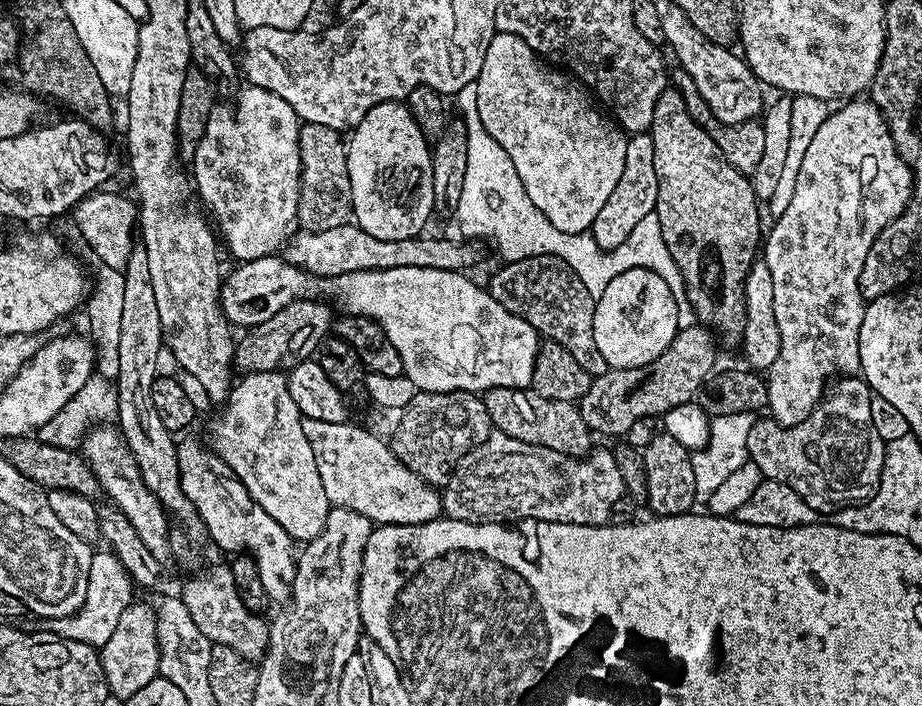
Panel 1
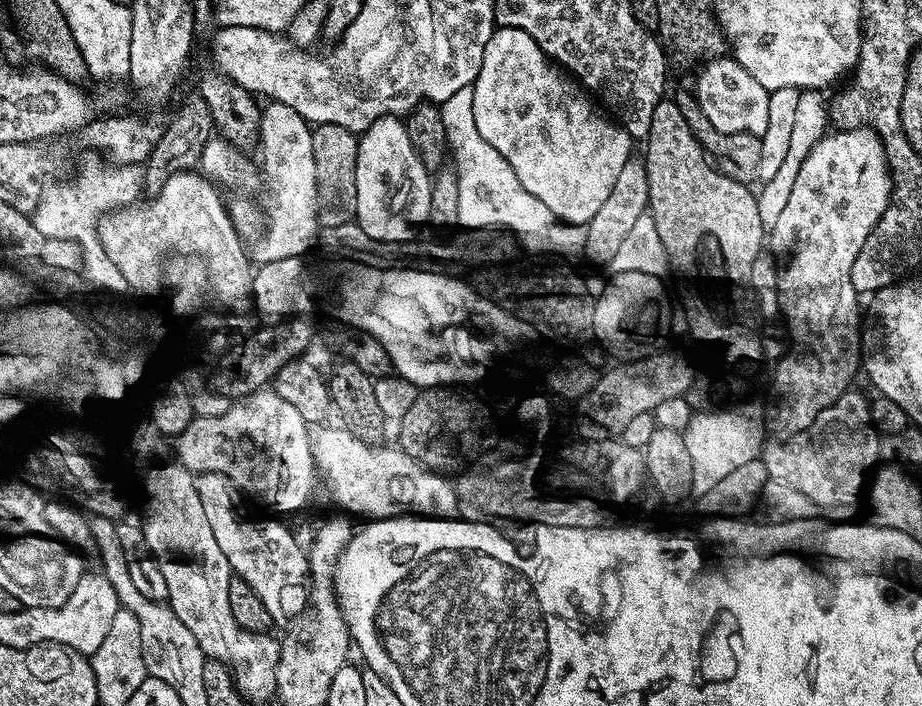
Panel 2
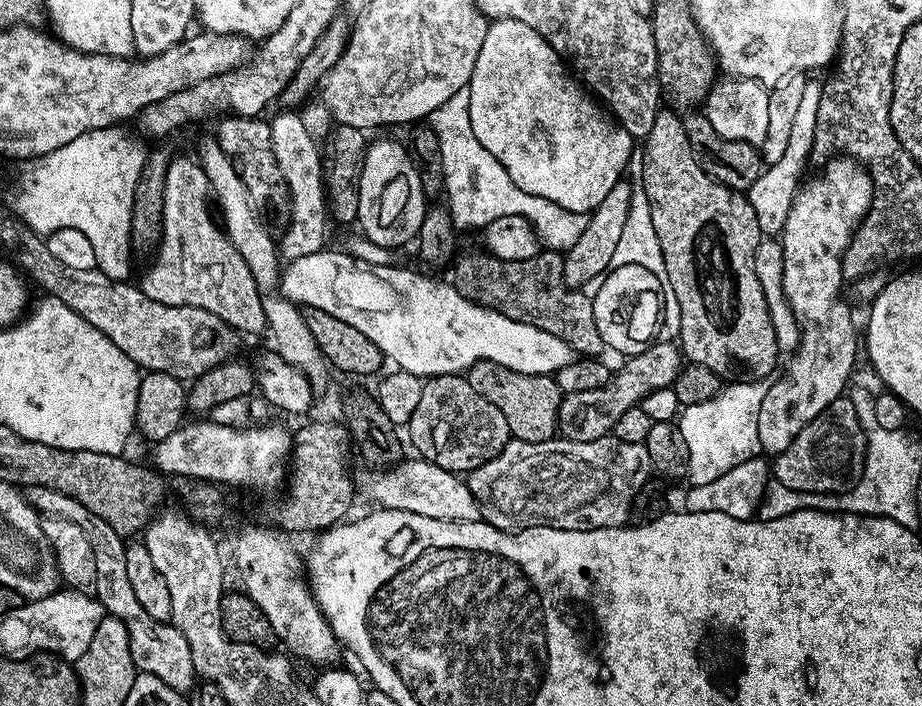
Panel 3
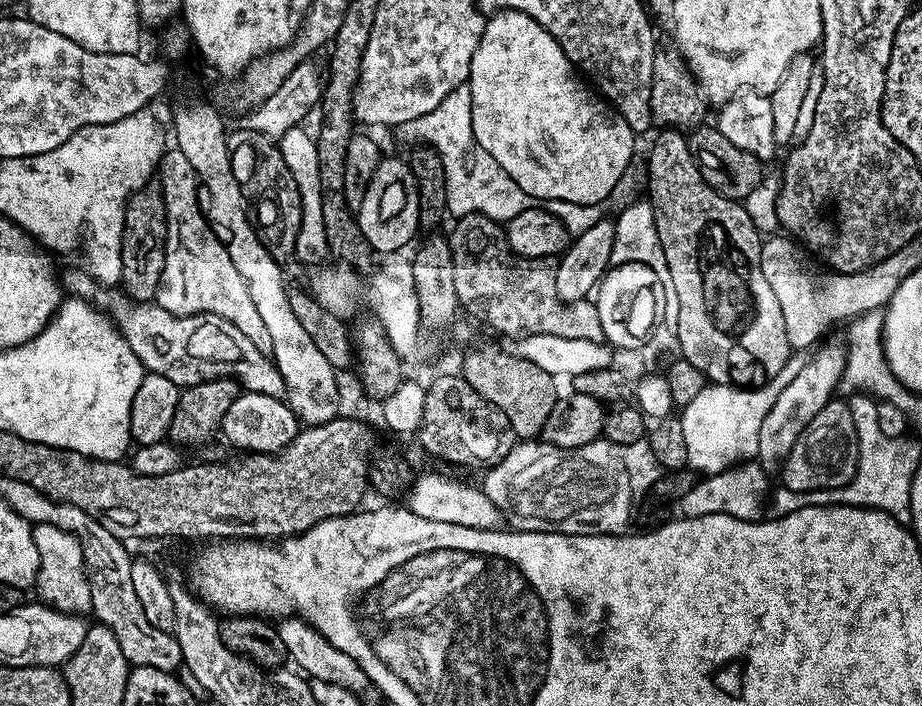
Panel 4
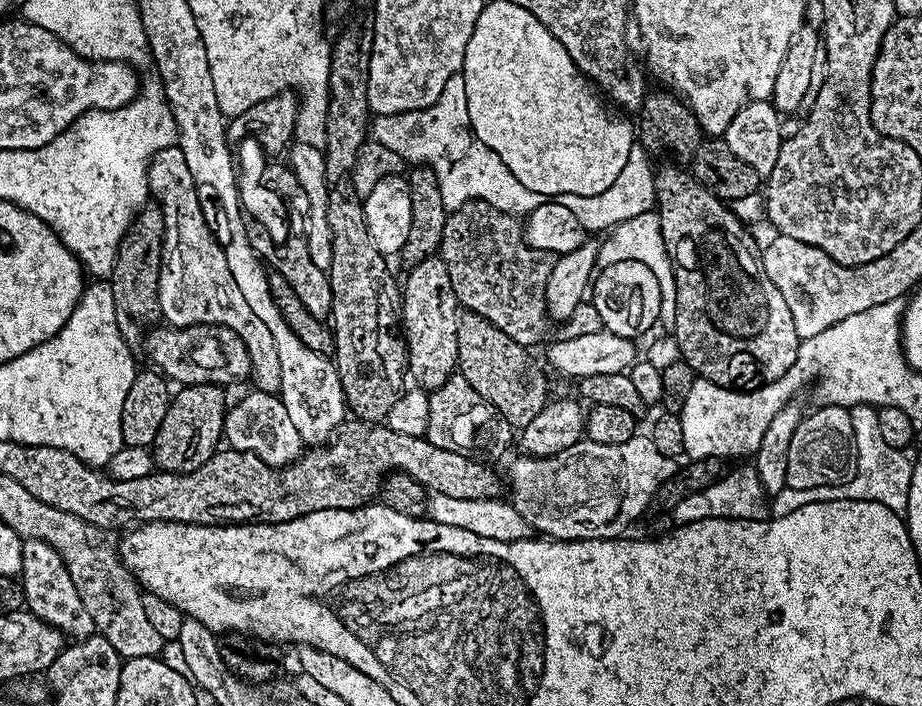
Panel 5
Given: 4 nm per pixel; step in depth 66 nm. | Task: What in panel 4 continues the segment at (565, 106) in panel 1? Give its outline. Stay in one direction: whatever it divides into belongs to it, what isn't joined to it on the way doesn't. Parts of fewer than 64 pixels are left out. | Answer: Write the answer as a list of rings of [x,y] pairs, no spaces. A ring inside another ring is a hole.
[[[506,8],[502,12],[493,12],[485,19],[484,33],[478,42],[478,50],[474,50],[474,58],[470,62],[470,74],[466,81],[469,94],[472,95],[472,125],[474,126],[474,138],[486,154],[497,156],[506,172],[525,191],[526,194],[534,194],[541,202],[560,201],[562,203],[576,204],[601,204],[609,199],[624,173],[629,171],[632,160],[632,151],[636,148],[637,137],[630,130],[630,126],[620,117],[620,113],[601,98],[581,77],[577,69],[566,58],[562,46],[542,26],[534,22],[526,14],[522,14],[513,8]]]

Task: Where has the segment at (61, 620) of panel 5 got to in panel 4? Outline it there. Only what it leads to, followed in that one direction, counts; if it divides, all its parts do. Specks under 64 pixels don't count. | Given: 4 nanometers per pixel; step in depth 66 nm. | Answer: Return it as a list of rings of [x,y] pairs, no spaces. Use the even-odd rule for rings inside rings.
[[[38,524],[32,529],[34,546],[38,546],[40,569],[36,575],[34,592],[50,608],[59,612],[88,614],[92,611],[90,582],[84,569],[84,551],[78,538],[72,532],[62,530],[53,524]]]

